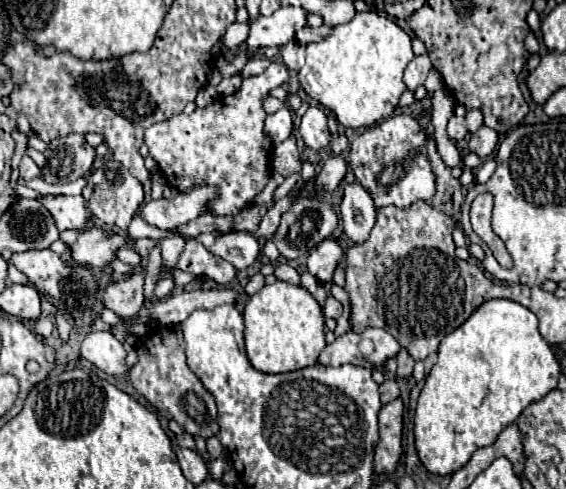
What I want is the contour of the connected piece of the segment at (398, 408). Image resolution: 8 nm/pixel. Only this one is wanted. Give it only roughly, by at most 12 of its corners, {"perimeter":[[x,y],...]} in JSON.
{"perimeter":[[403,403],[379,411],[375,471],[391,473],[401,457]]}

